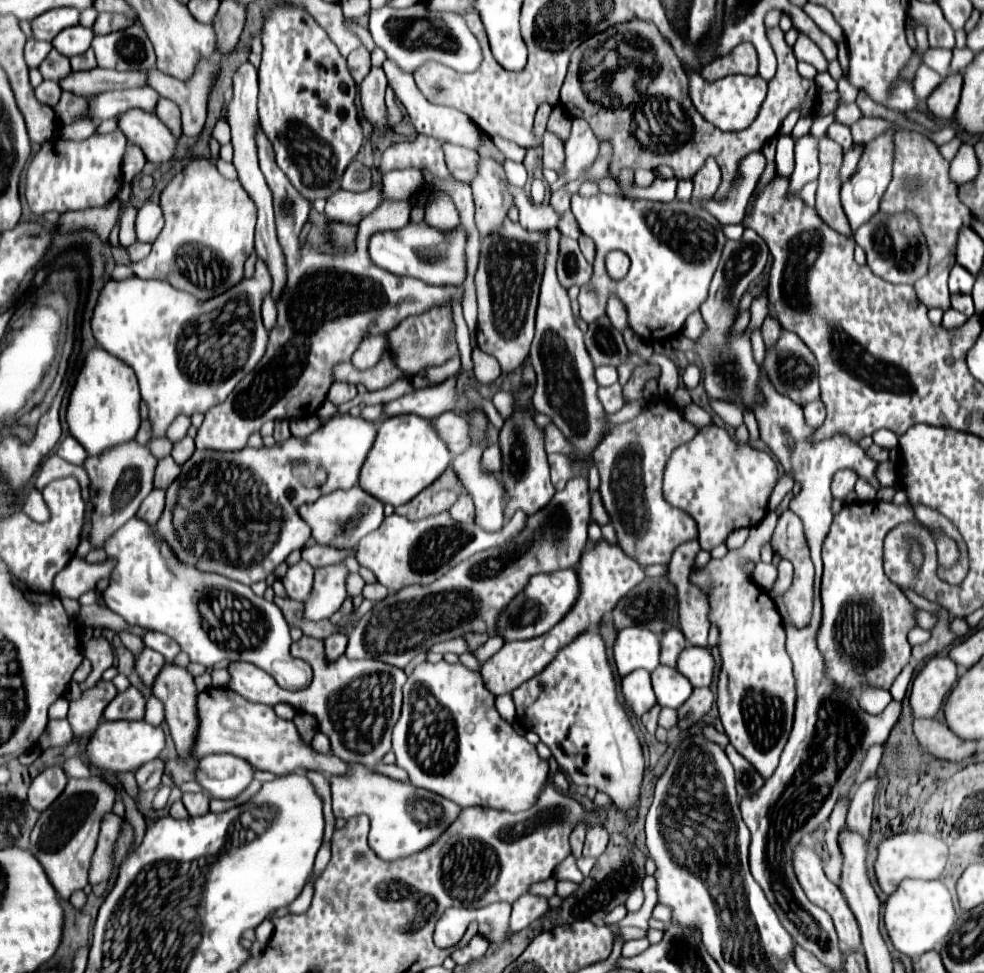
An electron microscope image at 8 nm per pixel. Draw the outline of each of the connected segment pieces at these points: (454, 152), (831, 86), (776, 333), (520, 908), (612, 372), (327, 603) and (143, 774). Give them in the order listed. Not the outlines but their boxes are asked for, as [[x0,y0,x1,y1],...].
[[442,145,478,183],[816,73,836,93],[760,317,784,347],[510,893,550,931],[596,365,618,387],[304,563,348,621],[136,757,166,791]]

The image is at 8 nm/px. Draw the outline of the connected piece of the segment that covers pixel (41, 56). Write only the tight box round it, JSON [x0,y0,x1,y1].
[24,39,52,69]

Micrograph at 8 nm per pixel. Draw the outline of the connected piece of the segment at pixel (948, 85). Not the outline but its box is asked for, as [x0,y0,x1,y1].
[926,73,962,119]

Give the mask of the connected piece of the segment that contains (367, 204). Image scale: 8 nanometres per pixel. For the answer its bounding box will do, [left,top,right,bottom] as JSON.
[326,183,386,225]

